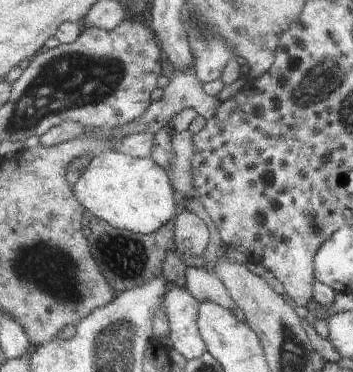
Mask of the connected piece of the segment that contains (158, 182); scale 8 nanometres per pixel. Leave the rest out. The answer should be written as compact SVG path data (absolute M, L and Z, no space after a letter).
M111 150L105 151L92 157L87 171L79 177L75 185L70 186L77 201L89 213L115 228L137 234L155 233L174 220L182 208L167 173L152 157L131 158Z

